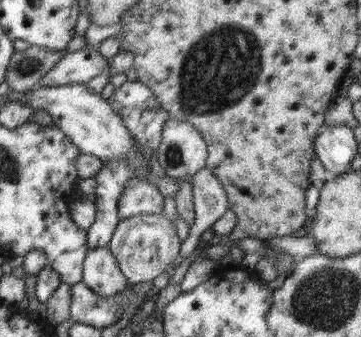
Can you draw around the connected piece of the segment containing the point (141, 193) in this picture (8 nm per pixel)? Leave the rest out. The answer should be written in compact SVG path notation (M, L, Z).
M131 178L126 181L118 201L118 217L128 218L139 214L161 214L164 197L145 180Z

